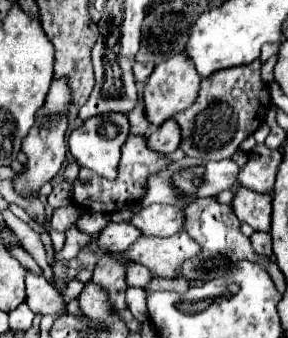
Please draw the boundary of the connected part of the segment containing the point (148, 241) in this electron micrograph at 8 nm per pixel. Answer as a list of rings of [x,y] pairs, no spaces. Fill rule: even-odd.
[[[176,233],[166,239],[140,237],[122,253],[122,259],[146,265],[152,277],[174,277],[176,267],[198,253],[200,245],[196,241],[186,233]]]

